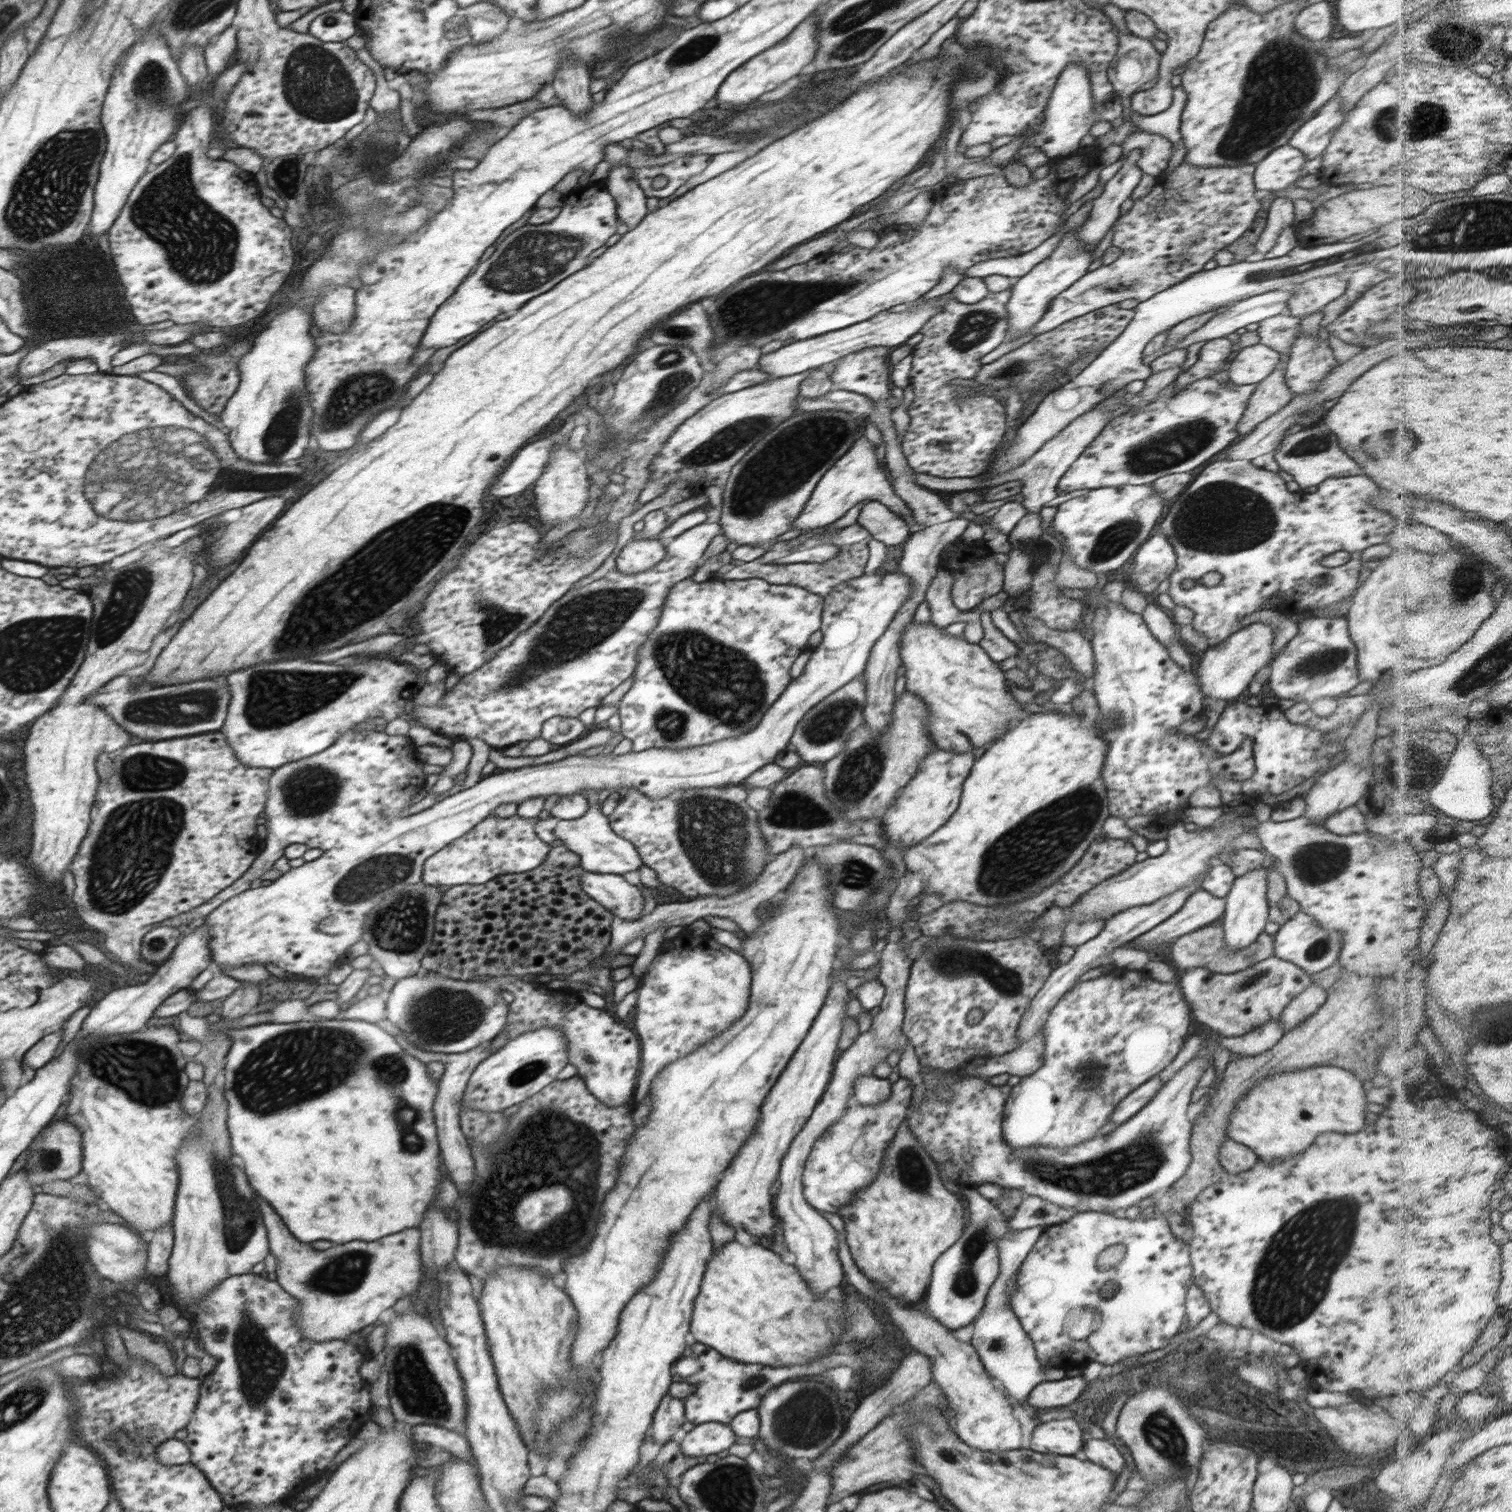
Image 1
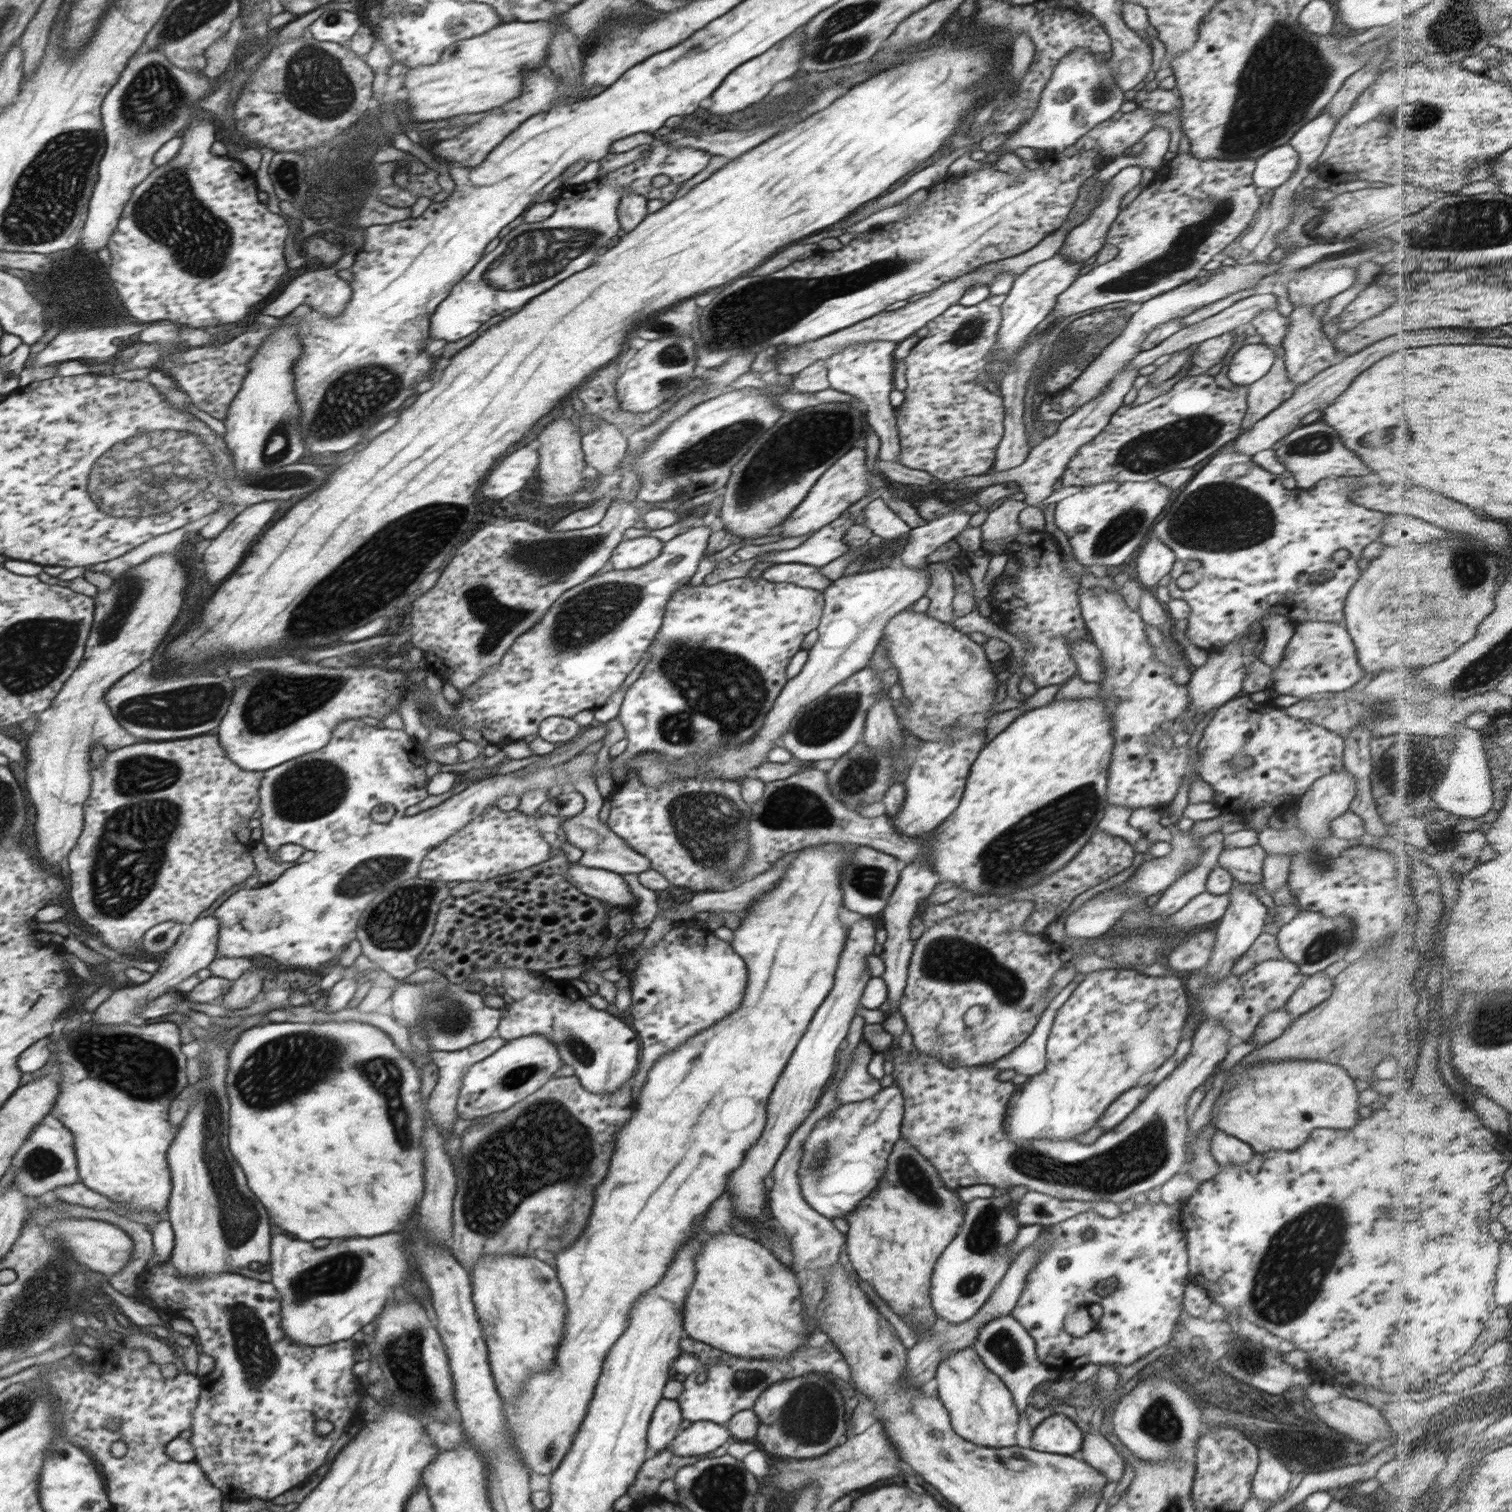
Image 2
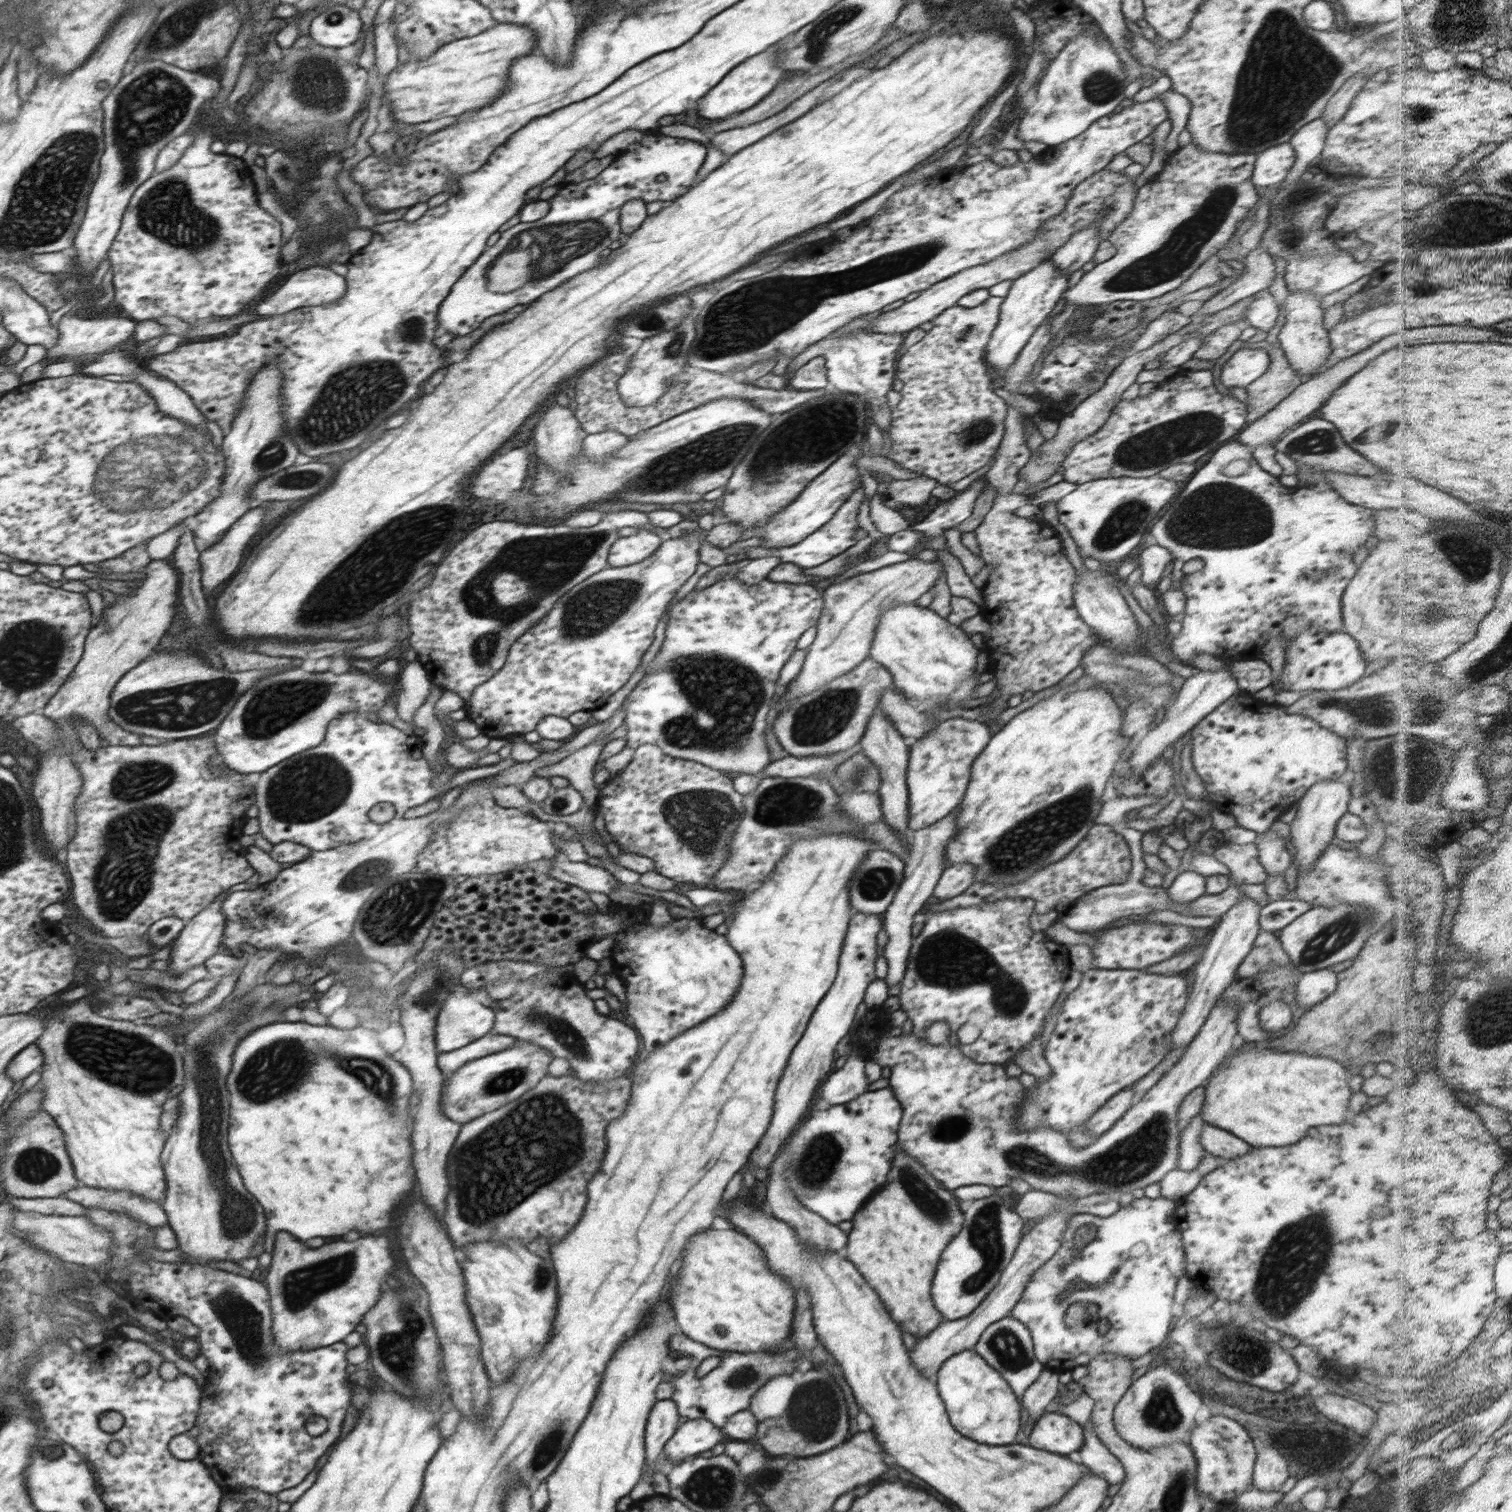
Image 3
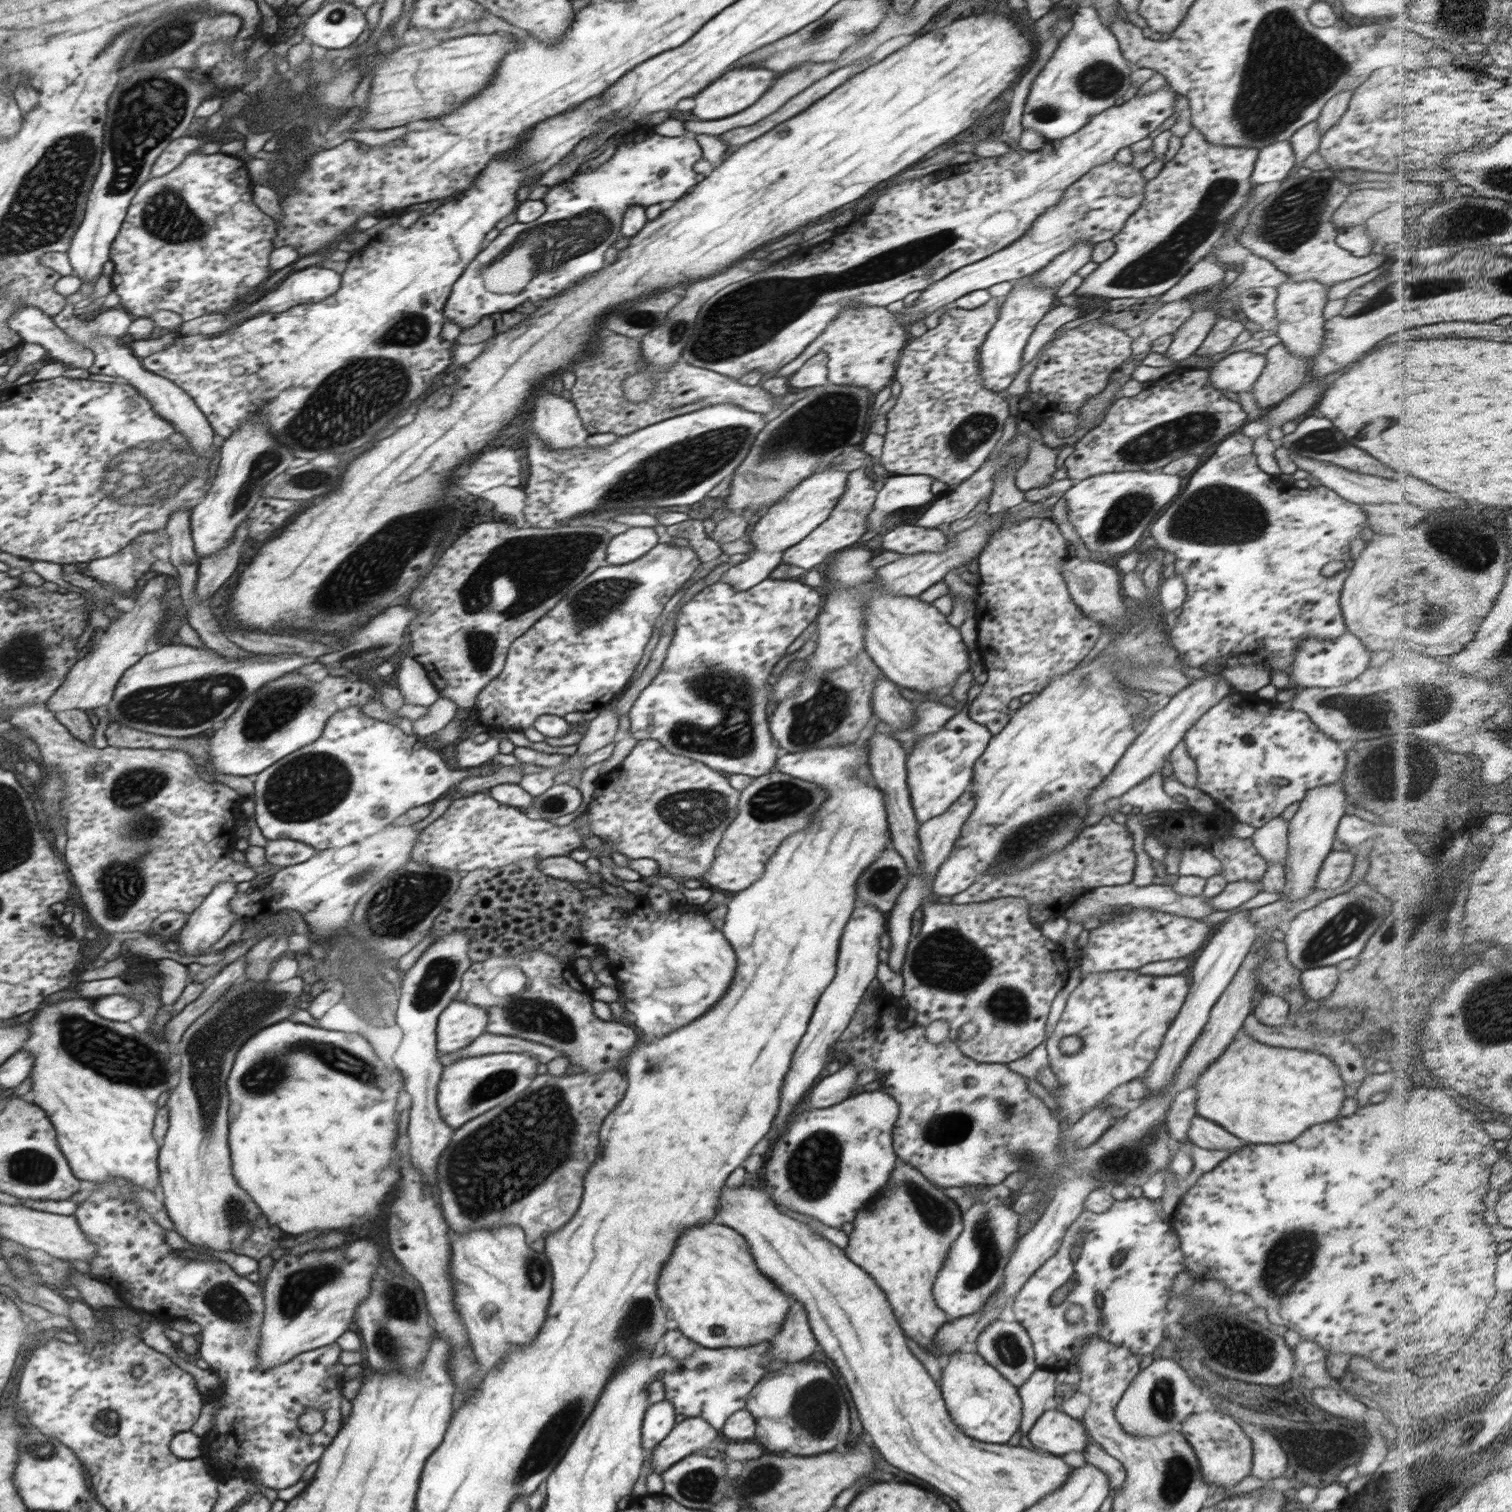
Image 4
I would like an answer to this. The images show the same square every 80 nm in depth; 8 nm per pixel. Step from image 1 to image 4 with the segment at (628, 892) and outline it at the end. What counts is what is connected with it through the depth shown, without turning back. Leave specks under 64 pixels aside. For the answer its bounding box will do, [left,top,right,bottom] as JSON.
[539,855,603,886]

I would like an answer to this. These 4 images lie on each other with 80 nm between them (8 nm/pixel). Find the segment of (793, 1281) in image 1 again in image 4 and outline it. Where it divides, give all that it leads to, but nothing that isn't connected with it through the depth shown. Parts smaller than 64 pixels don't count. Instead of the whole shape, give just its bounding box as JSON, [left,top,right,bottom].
[657,1222,792,1348]

